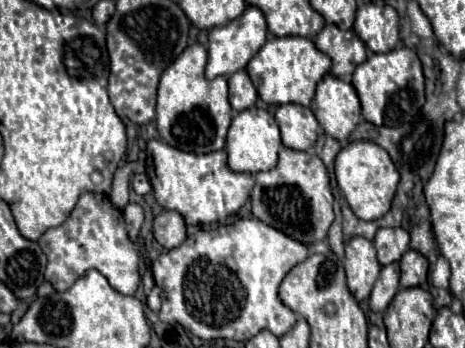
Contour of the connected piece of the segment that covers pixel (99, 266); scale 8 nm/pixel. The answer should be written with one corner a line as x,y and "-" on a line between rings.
82,193
70,217
62,225
46,231
38,239
38,245
42,247
42,251
46,251
46,281
54,287
54,291
66,291
88,269
100,271
108,279
108,283
122,295
134,295
140,285
138,249
128,237
122,211
112,205
106,193

